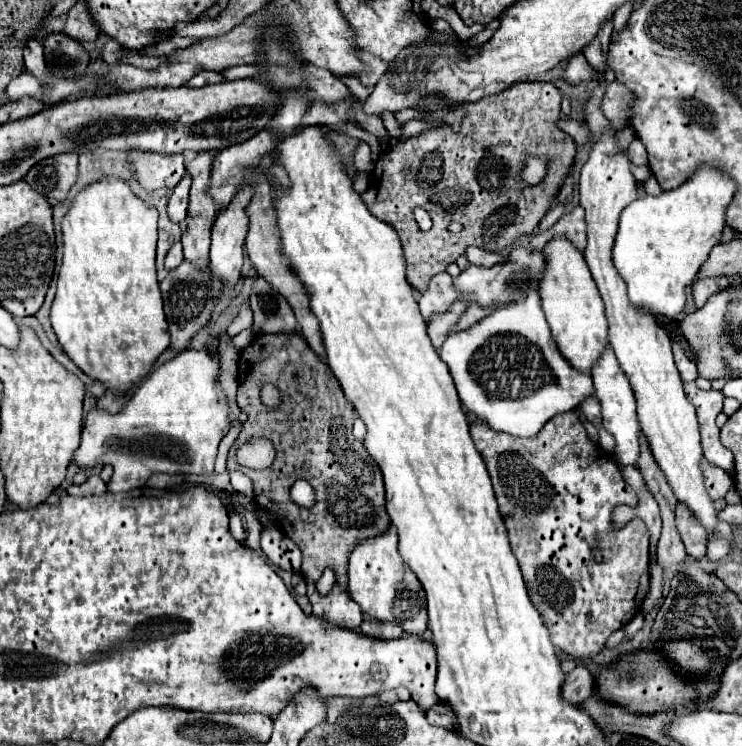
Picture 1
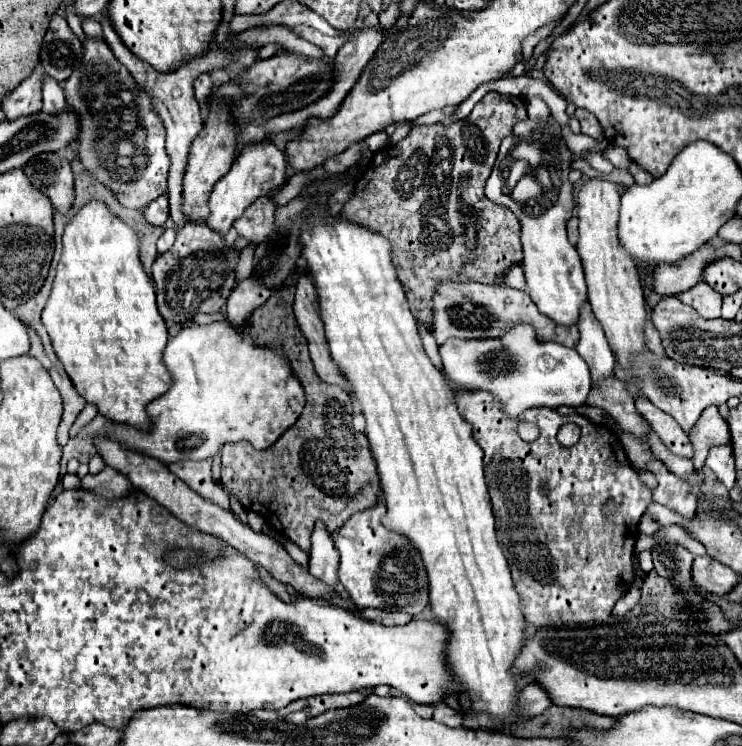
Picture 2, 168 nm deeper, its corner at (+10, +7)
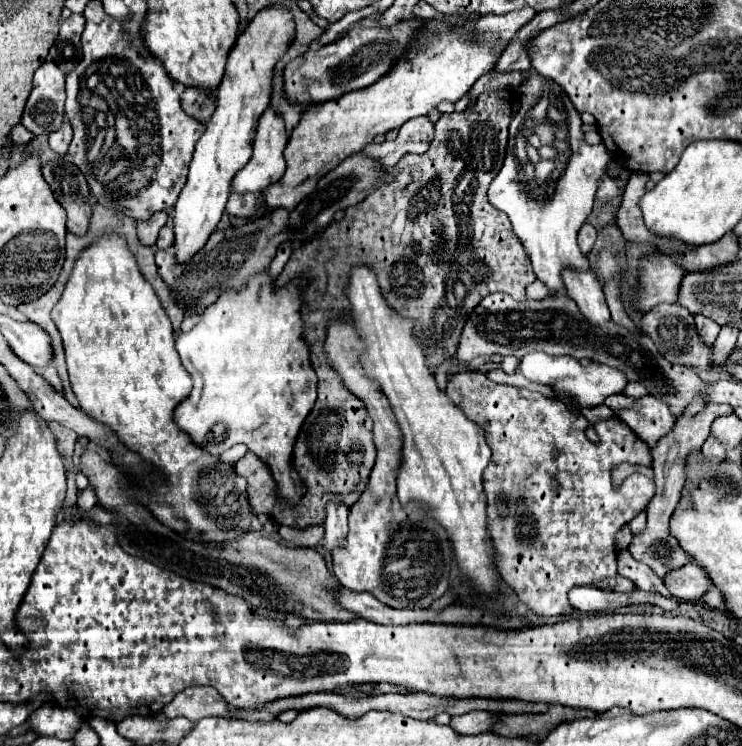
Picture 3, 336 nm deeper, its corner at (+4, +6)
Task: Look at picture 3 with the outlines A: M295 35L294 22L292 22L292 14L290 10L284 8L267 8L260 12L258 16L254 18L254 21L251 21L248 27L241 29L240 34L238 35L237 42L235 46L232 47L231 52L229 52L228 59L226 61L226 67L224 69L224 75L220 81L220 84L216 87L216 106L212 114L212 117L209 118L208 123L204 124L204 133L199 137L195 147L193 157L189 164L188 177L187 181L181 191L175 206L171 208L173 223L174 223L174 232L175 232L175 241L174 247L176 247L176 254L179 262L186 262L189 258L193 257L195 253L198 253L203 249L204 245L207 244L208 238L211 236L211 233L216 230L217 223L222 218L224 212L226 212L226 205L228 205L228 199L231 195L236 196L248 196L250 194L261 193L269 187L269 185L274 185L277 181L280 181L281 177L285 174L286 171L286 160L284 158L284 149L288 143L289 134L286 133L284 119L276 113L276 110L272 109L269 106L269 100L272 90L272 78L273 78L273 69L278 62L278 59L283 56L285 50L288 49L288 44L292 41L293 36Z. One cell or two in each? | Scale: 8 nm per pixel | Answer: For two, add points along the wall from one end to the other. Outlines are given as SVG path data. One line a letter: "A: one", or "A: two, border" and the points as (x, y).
A: two, border (269, 106), (258, 118), (250, 159), (232, 177), (229, 187), (231, 194)

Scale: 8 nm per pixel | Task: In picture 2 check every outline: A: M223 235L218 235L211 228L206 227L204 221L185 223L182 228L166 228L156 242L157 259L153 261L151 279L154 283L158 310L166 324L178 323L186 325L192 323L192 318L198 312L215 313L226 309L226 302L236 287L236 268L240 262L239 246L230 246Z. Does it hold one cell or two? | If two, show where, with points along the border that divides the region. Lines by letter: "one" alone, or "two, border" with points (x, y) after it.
A: two, border (176, 229), (173, 243), (168, 249), (158, 254)

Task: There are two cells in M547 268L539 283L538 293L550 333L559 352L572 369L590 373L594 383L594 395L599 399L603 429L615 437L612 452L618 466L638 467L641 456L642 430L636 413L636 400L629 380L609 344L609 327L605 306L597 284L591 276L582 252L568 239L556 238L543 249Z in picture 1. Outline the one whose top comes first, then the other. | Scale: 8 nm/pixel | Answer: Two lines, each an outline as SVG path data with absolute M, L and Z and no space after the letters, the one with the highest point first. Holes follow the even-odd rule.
M556 238L549 241L543 249L543 255L546 257L547 268L539 283L538 293L550 333L572 369L591 374L593 366L610 348L605 306L597 284L584 255L568 239Z
M611 348L606 349L598 363L591 370L594 383L594 395L599 399L602 411L603 429L615 437L615 449L612 452L618 466L638 467L641 456L640 436L642 430L636 413L636 400L629 380Z

